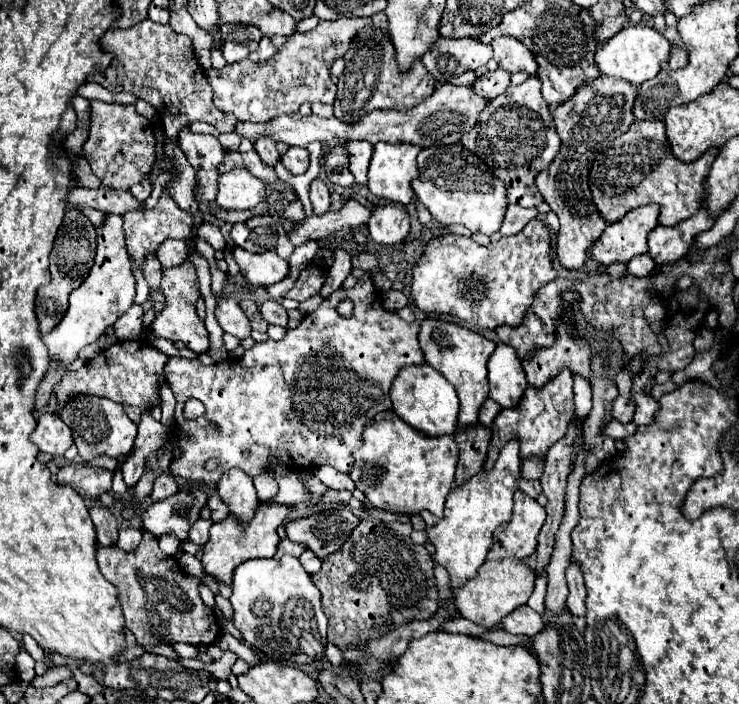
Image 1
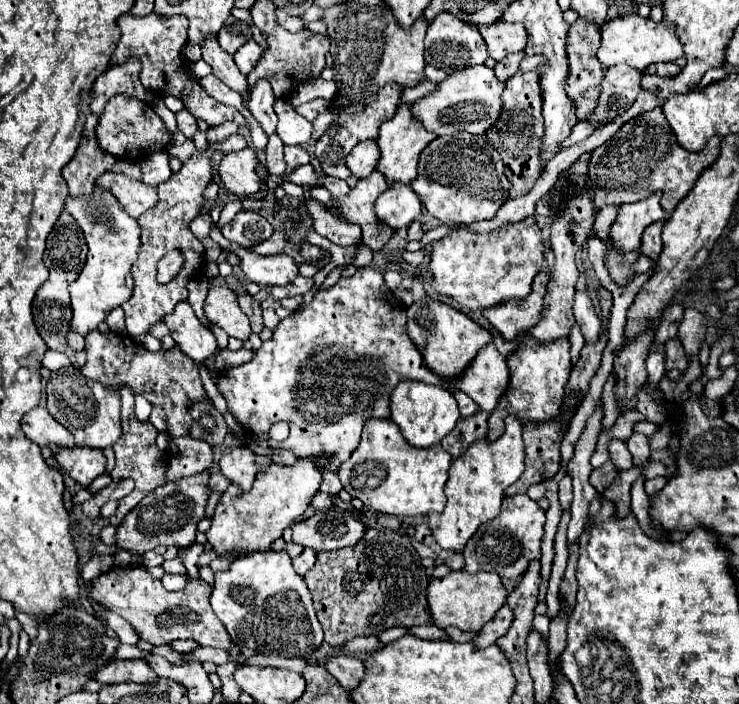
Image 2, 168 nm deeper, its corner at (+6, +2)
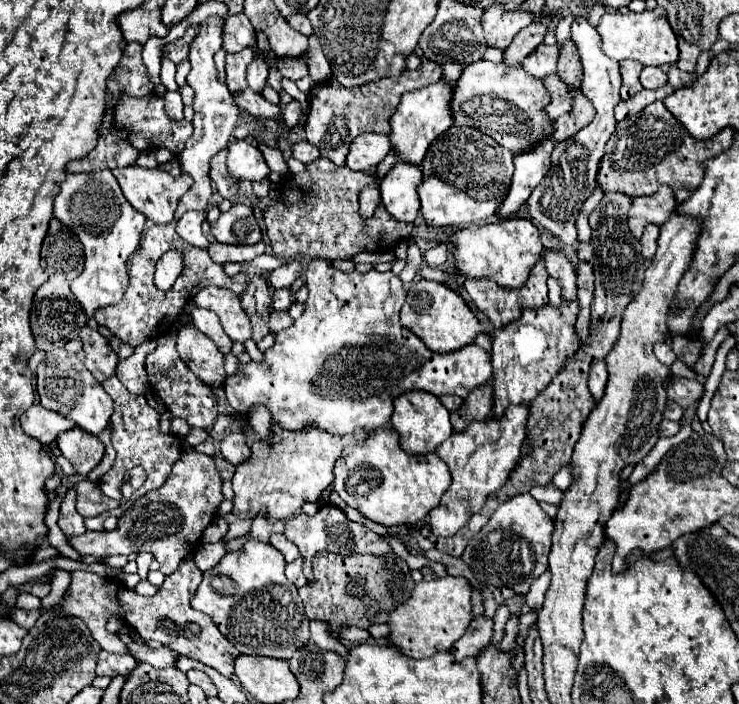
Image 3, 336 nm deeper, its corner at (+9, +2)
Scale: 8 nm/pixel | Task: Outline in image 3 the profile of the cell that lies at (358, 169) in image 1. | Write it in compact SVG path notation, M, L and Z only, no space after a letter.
M361 134L353 140L349 154L347 154L347 166L357 172L369 174L375 170L375 166L391 152L391 142L383 134Z

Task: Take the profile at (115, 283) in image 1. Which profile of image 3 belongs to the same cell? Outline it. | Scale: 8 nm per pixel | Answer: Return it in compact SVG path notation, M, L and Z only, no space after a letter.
M111 170L93 174L67 174L65 182L61 184L61 192L55 196L53 214L77 234L85 248L85 268L71 282L71 292L79 300L87 318L93 318L95 310L117 304L123 298L129 286L127 260L139 246L145 216L123 198L123 192Z

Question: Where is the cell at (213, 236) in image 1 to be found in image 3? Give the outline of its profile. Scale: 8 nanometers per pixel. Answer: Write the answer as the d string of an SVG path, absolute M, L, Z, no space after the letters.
M185 212L181 216L181 220L177 222L177 234L181 238L185 238L185 242L199 246L199 248L207 248L209 240L205 238L201 224L205 220L205 212Z

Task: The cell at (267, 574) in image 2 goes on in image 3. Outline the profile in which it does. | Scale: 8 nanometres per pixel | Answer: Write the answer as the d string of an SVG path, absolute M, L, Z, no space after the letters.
M247 540L241 550L225 554L219 564L203 572L203 582L193 596L193 608L209 614L241 654L291 660L311 638L309 618L297 586L285 576L283 554L259 540Z

